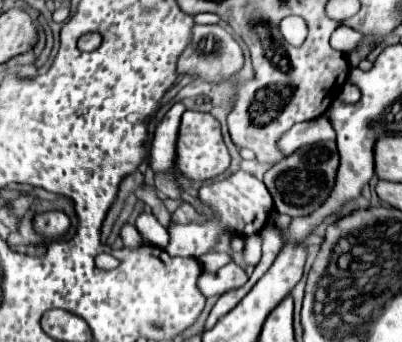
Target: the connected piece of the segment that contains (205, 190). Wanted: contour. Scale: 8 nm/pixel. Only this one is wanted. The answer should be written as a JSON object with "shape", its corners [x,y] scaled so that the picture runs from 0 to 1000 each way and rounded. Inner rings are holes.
{"shape":[[[585,503],[560,526],[520,526],[495,550],[495,585],[525,608],[525,637],[495,620],[500,649],[470,649],[470,655],[420,655],[420,719],[410,737],[420,749],[470,749],[470,754],[500,754],[505,743],[525,737],[530,719],[545,713],[550,690],[570,690],[575,678],[614,696],[639,684],[669,637],[669,620],[679,614],[679,585],[669,556],[649,526],[624,515],[619,503]]]}

